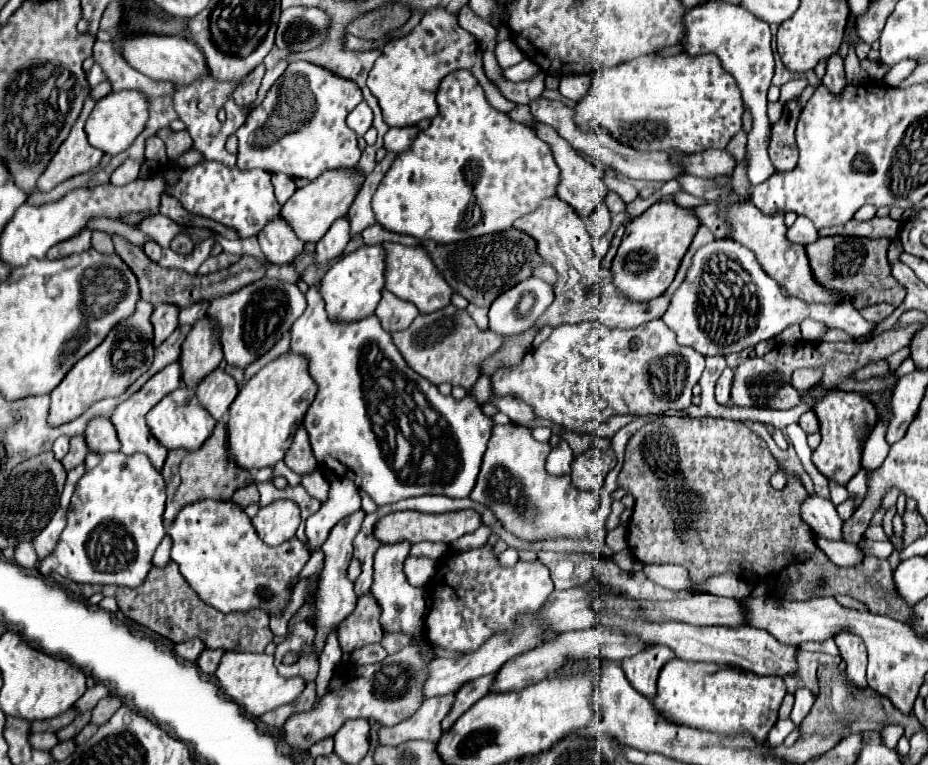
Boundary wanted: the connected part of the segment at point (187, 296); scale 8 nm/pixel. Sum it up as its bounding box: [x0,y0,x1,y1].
[114,236,266,308]

